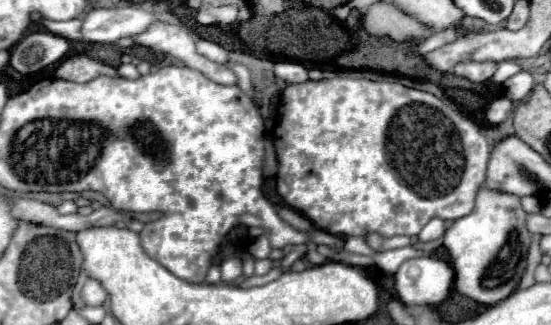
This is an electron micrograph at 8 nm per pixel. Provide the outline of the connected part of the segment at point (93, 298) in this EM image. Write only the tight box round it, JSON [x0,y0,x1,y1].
[80,278,106,306]

